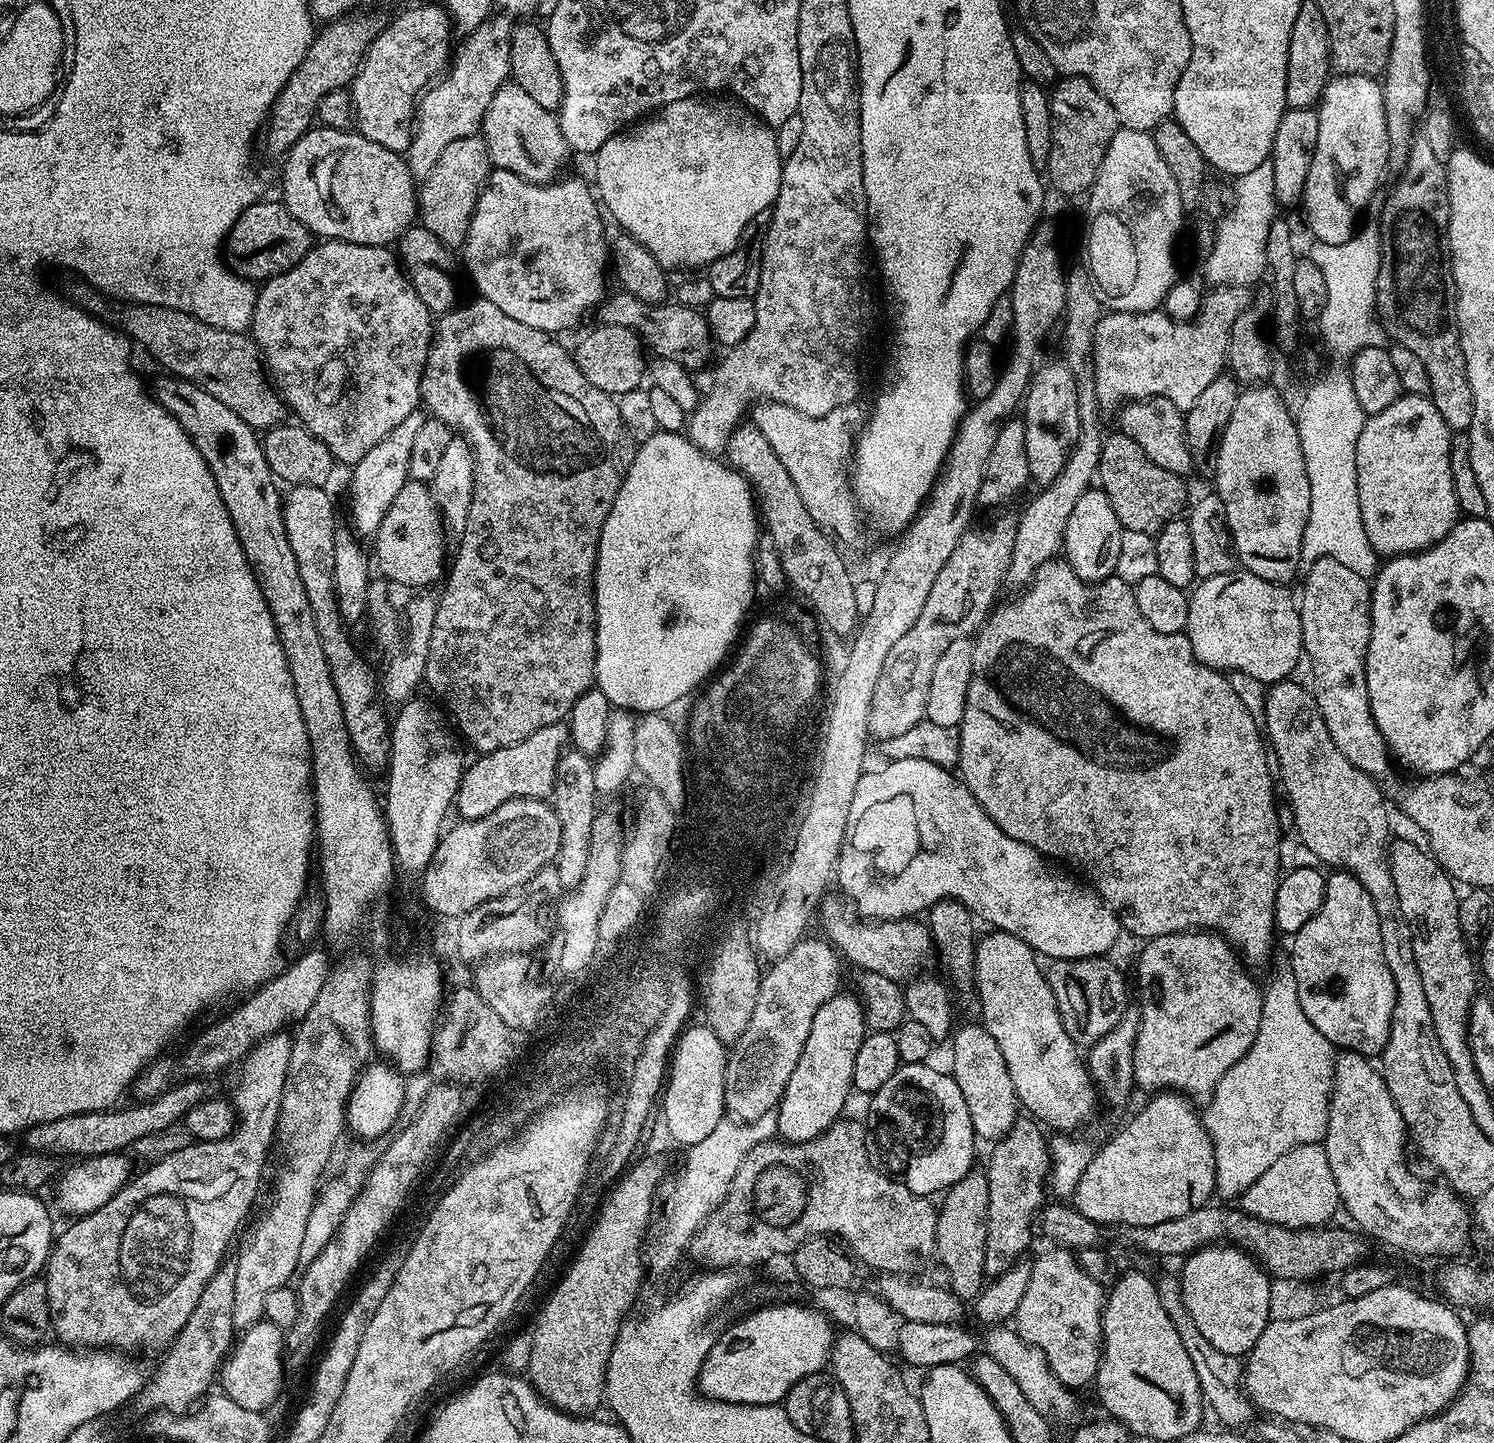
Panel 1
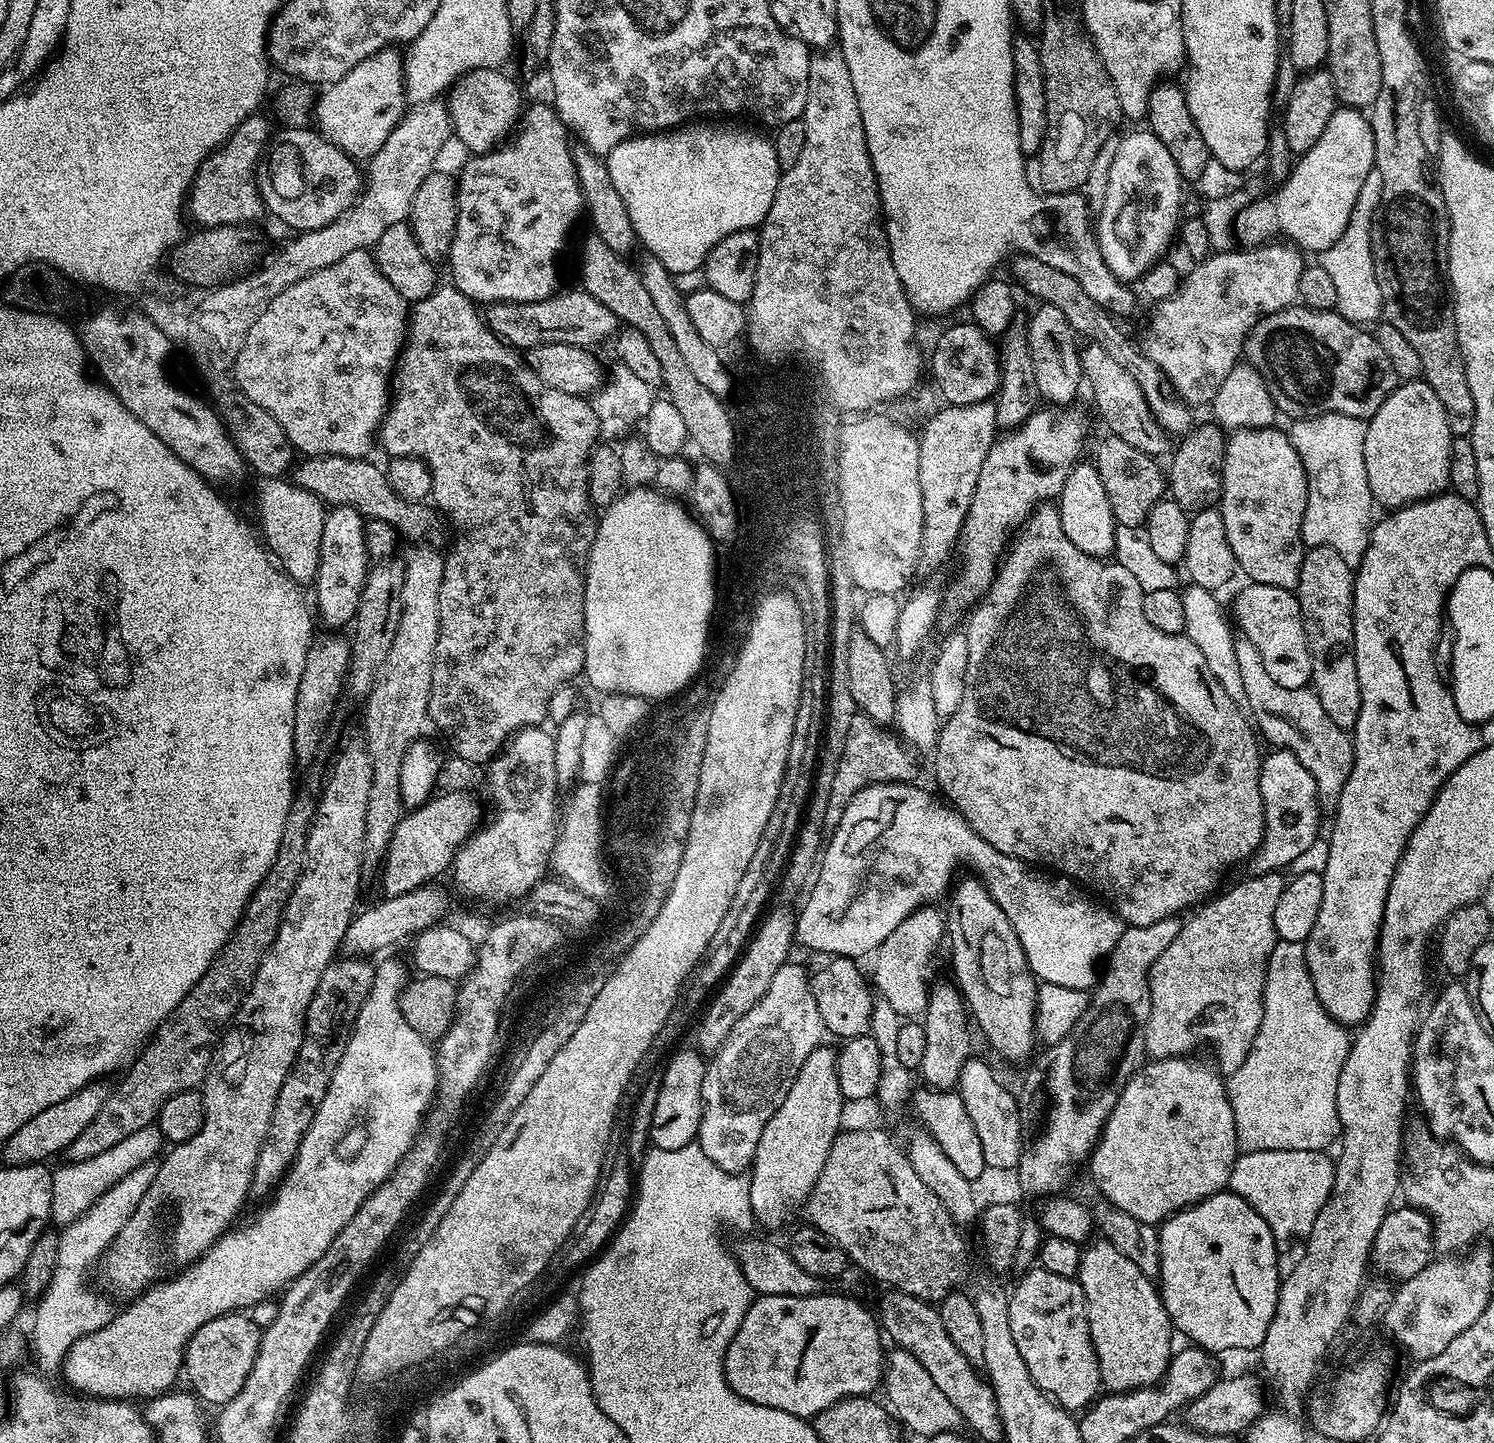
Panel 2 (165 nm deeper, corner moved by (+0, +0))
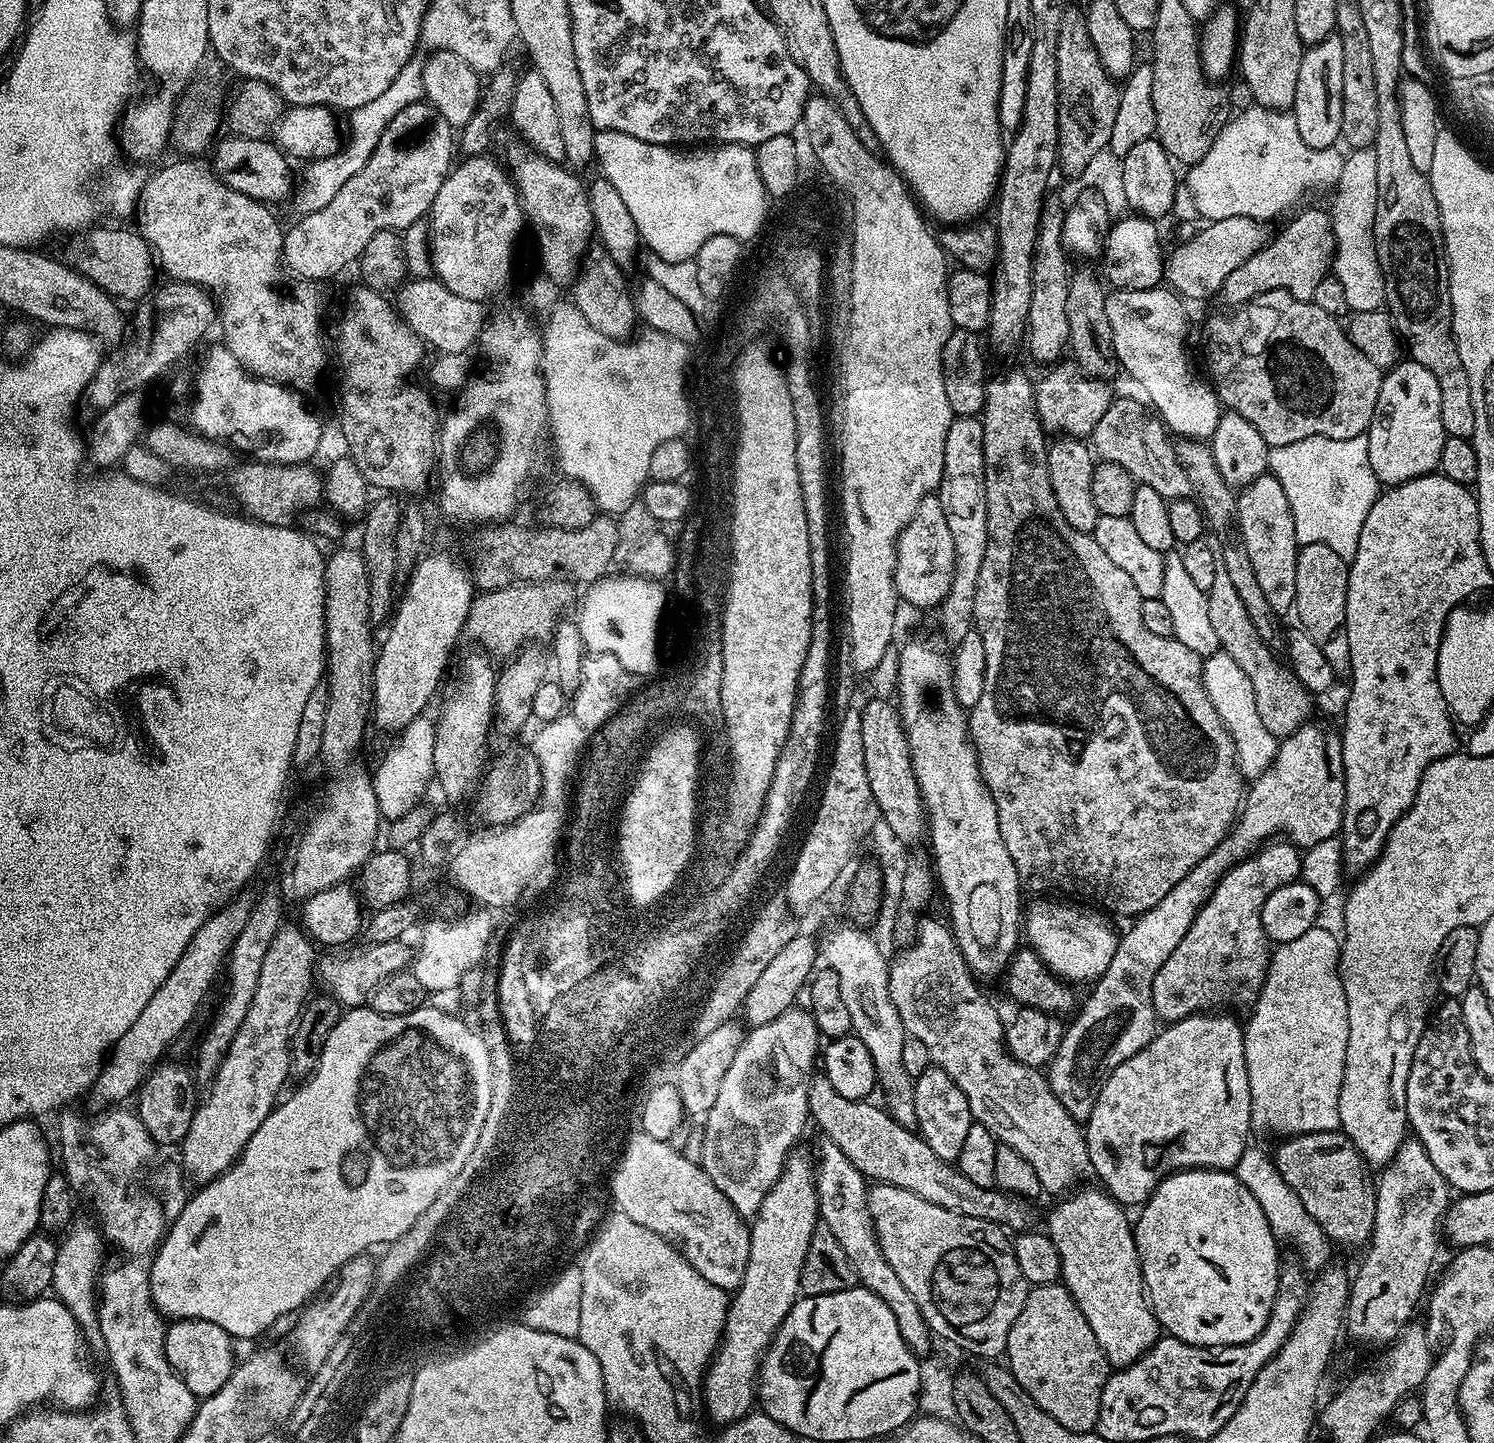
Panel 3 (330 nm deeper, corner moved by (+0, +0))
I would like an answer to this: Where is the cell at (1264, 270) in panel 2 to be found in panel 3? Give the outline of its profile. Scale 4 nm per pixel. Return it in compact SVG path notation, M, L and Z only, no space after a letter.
M1308 208L1296 216L1280 233L1273 235L1263 248L1258 250L1238 270L1230 273L1222 289L1225 305L1239 306L1263 292L1283 288L1294 298L1311 300L1318 282L1330 275L1332 259L1336 256L1336 239L1332 229L1332 217L1320 208Z

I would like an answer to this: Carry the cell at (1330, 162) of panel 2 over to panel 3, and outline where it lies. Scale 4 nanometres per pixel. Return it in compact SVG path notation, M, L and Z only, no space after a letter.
M1222 218L1221 220L1214 220L1203 225L1205 228L1201 232L1196 232L1189 238L1185 244L1177 246L1173 252L1169 251L1166 256L1166 284L1171 291L1179 294L1185 301L1191 302L1191 300L1204 300L1207 296L1212 295L1214 292L1219 293L1224 287L1226 278L1230 278L1230 273L1233 270L1238 270L1238 266L1242 266L1242 262L1246 262L1246 258L1250 258L1254 254L1258 254L1258 250L1263 248L1270 239L1270 232L1267 232L1265 225L1258 220L1251 220L1250 218Z

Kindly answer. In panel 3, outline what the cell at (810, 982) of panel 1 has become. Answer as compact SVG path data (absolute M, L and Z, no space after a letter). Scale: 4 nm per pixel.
M793 1006L788 1011L778 1014L774 1022L757 1024L745 1035L738 1046L738 1054L734 1054L734 1062L730 1062L730 1070L726 1070L722 1078L718 1098L703 1121L705 1124L702 1167L704 1173L714 1182L714 1186L718 1186L722 1194L726 1194L726 1198L740 1216L755 1217L766 1194L779 1182L784 1162L795 1149L792 1147L799 1142L804 1127L810 1124L808 1087L811 1085L821 1048L822 1037L812 1020L812 1013Z

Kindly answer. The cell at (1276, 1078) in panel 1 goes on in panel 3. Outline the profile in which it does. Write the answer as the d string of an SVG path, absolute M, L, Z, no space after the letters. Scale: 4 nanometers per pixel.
M1317 926L1306 930L1306 934L1302 934L1299 938L1293 938L1290 942L1285 944L1275 945L1271 949L1268 958L1268 973L1264 979L1264 985L1262 990L1258 994L1256 1003L1251 1005L1250 1013L1252 1012L1252 1017L1249 1018L1248 1024L1246 1020L1246 1027L1244 1028L1244 1053L1246 1054L1246 1074L1250 1078L1250 1110L1252 1111L1252 1126L1253 1129L1258 1133L1260 1132L1277 1132L1277 1137L1287 1138L1290 1136L1305 1136L1311 1132L1335 1132L1339 1129L1340 1119L1338 1118L1338 1098L1342 1094L1342 1082L1344 1081L1344 1071L1346 1070L1346 1042L1350 1038L1350 1022L1348 1021L1348 1003L1346 1002L1346 990L1342 986L1342 978L1340 977L1340 945L1341 941L1328 928L1323 928L1323 926Z

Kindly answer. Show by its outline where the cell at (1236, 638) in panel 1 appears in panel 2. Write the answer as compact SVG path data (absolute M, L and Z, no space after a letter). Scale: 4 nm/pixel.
M1251 582L1245 585L1232 604L1232 612L1236 615L1234 624L1239 635L1249 640L1260 651L1262 666L1266 666L1266 674L1270 674L1270 678L1274 678L1278 686L1297 690L1307 689L1312 678L1312 659L1304 619L1300 613L1300 599L1291 588Z

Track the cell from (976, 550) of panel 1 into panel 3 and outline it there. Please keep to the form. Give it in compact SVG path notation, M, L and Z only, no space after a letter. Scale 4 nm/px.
M1060 362L1049 367L1045 371L1048 373L1036 384L1036 409L1040 415L1040 423L1047 426L1051 431L1053 428L1056 434L1071 434L1077 438L1091 437L1094 426L1098 426L1098 421L1102 419L1102 414L1106 414L1106 410L1113 407L1112 384L1105 382L1103 379L1088 376L1075 362L1064 363Z

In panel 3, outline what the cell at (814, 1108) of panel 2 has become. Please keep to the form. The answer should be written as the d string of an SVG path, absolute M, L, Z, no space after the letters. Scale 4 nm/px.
M789 1155L780 1180L766 1194L750 1224L750 1258L746 1274L728 1305L724 1339L704 1374L702 1408L716 1420L731 1422L753 1411L758 1400L758 1377L764 1352L772 1345L780 1323L796 1305L802 1262L820 1220L816 1169L811 1155Z

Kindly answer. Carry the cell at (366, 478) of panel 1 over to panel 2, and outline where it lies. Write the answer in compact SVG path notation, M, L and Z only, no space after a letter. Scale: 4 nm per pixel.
M337 505L324 517L319 564L314 581L317 617L330 628L346 627L353 621L370 569L365 519L350 505Z

